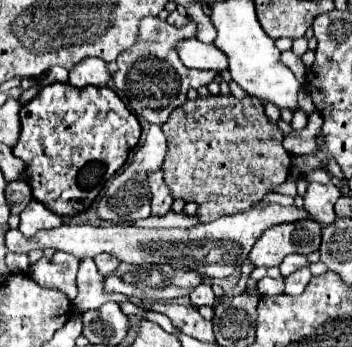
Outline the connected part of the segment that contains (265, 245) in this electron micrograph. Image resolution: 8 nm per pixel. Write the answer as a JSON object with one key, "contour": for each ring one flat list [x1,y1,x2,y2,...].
{"contour":[[313,219,283,223,267,229,253,245,249,259,257,267,277,267,289,253,313,253,319,249,323,227]]}

